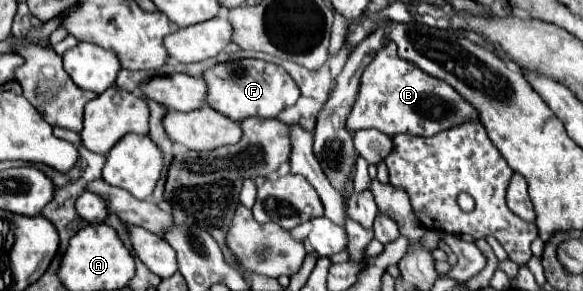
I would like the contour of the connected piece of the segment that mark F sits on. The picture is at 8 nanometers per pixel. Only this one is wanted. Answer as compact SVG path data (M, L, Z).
M237 59L227 61L217 67L211 67L203 73L209 93L207 93L207 105L215 111L223 111L223 115L229 115L233 121L243 121L249 117L277 117L285 107L293 105L301 91L293 77L279 65L259 61L259 59Z

